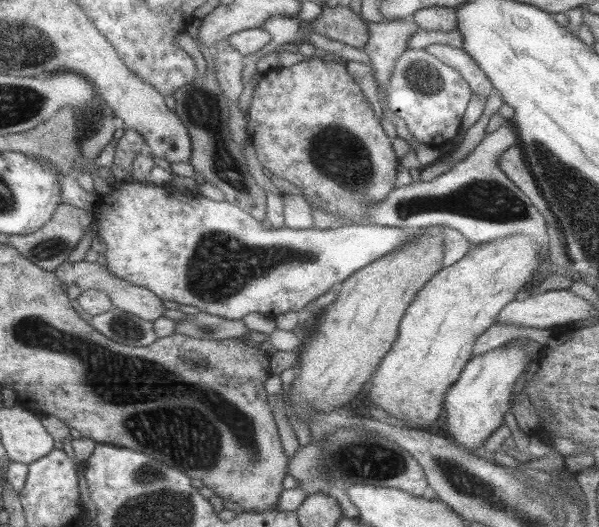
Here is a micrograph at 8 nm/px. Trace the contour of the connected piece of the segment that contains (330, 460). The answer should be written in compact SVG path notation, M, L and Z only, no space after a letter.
M349 425L338 428L319 440L300 446L288 464L289 474L298 481L306 495L325 492L331 487L346 488L349 485L372 485L395 487L412 495L422 497L428 487L422 466L395 441L362 426Z

